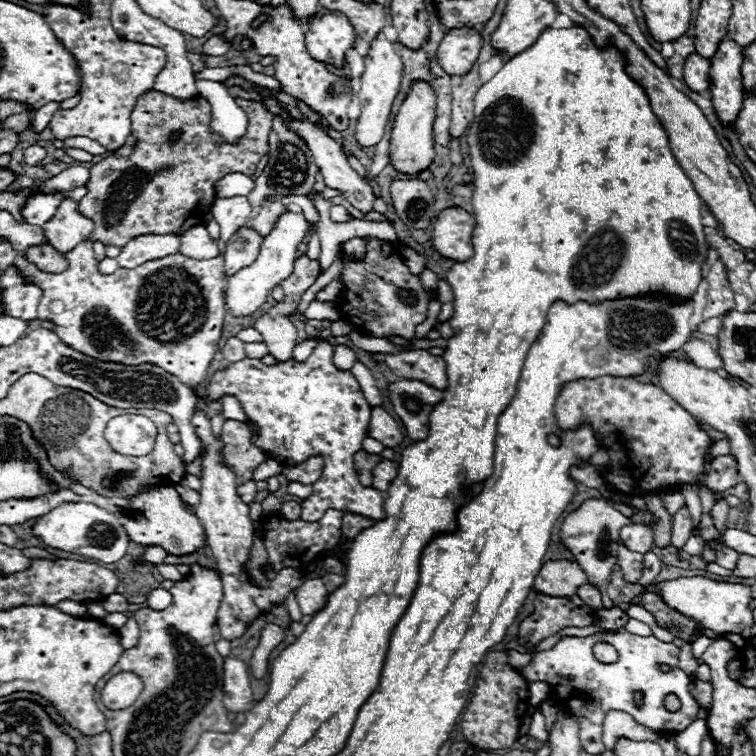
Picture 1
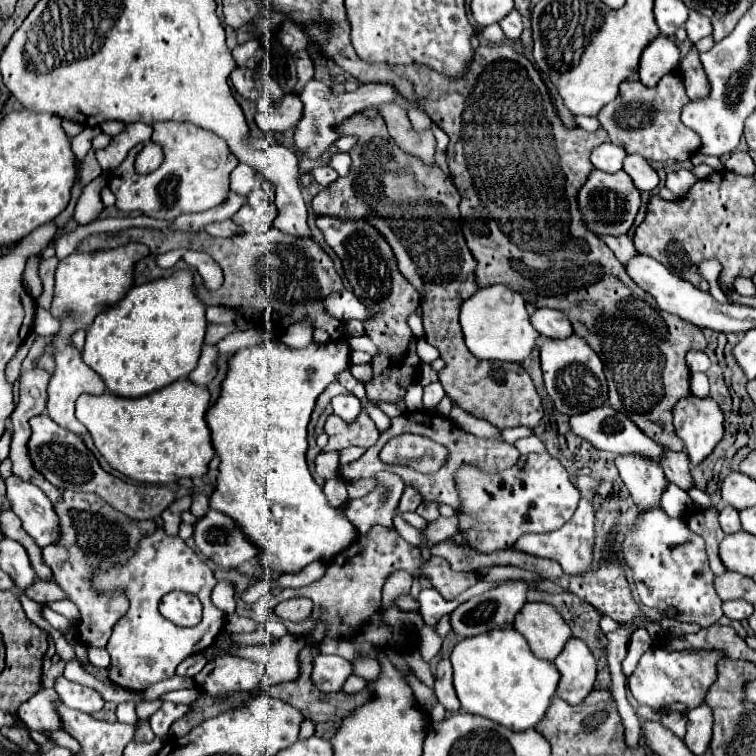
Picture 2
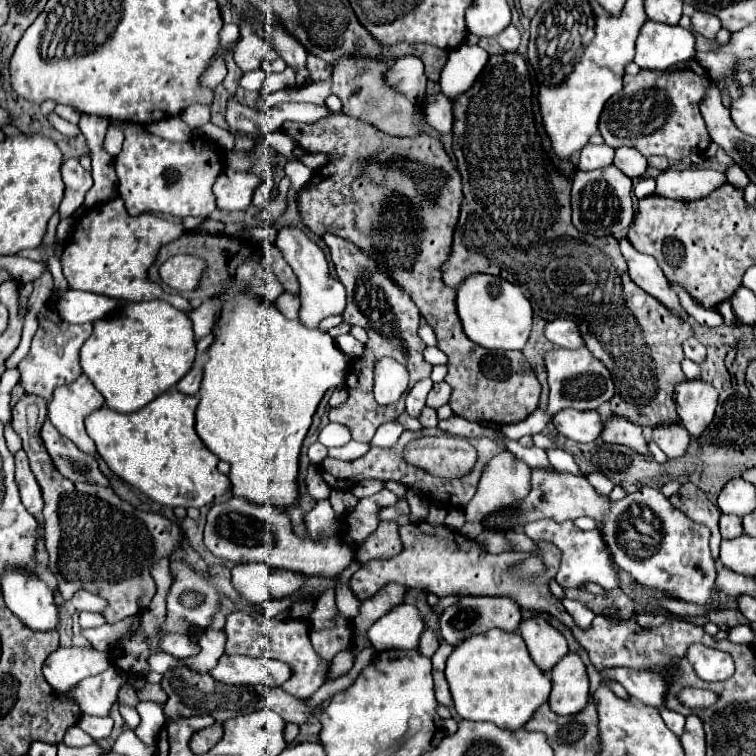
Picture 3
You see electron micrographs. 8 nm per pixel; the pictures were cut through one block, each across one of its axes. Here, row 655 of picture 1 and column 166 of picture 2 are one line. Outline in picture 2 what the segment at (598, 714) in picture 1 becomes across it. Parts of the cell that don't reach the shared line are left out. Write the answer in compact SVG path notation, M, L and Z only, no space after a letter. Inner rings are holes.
M158 528L154 534L146 536L140 542L138 554L130 558L126 566L118 566L108 572L96 572L94 574L96 590L112 590L112 588L124 588L126 596L130 600L128 616L122 616L114 630L112 638L106 644L106 650L110 654L110 680L126 690L146 690L150 684L156 684L160 680L172 678L176 666L206 648L212 646L216 640L220 628L224 626L224 612L212 604L212 588L216 586L214 572L198 558L198 554L184 544L182 538L168 536L162 528ZM170 590L184 590L196 594L204 604L204 618L194 628L182 628L174 622L166 620L158 612L158 602L164 594Z

